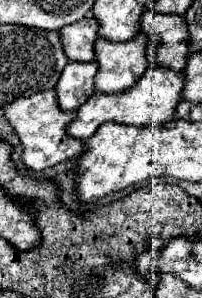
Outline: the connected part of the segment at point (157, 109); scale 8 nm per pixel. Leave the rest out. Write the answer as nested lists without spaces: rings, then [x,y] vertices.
[[[151,66],[137,84],[133,84],[129,90],[125,92],[117,92],[117,94],[101,94],[95,92],[79,110],[77,110],[77,118],[67,126],[69,128],[69,136],[73,138],[91,138],[95,134],[95,130],[107,122],[119,122],[119,124],[129,124],[129,126],[157,126],[157,124],[165,124],[171,122],[175,118],[175,108],[183,98],[183,74],[177,72],[169,72],[165,66]]]

